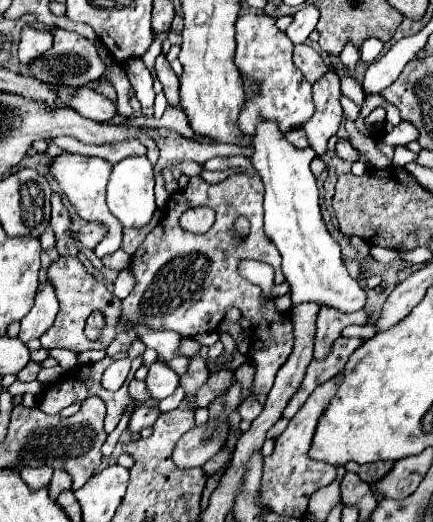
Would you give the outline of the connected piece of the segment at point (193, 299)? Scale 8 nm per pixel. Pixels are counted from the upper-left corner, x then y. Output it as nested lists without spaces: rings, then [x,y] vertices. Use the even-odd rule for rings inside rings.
[[[232,173],[228,179],[216,185],[206,183],[202,177],[190,177],[188,189],[170,197],[164,219],[134,253],[136,285],[132,293],[122,301],[122,321],[146,325],[150,329],[170,329],[182,337],[216,331],[224,321],[226,311],[230,307],[238,307],[242,315],[252,321],[250,361],[256,373],[248,399],[256,399],[260,393],[270,393],[276,371],[286,363],[294,347],[294,325],[290,321],[290,315],[282,315],[276,309],[274,299],[262,303],[262,289],[240,277],[236,271],[240,259],[258,259],[274,267],[276,285],[284,281],[284,275],[280,271],[280,253],[262,229],[262,215],[260,177]],[[202,205],[210,207],[216,213],[212,229],[204,235],[180,229],[178,217],[186,209]],[[238,217],[246,217],[250,221],[250,231],[244,237],[236,237],[232,231]]]

